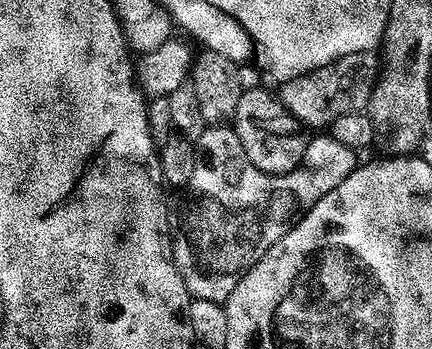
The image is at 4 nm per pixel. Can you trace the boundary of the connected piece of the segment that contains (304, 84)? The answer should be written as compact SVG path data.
M376 49L354 51L350 55L342 55L326 67L318 67L306 75L295 77L293 81L283 82L278 96L301 125L312 131L324 131L332 126L334 119L342 119L342 115L367 110L381 70L382 57Z

